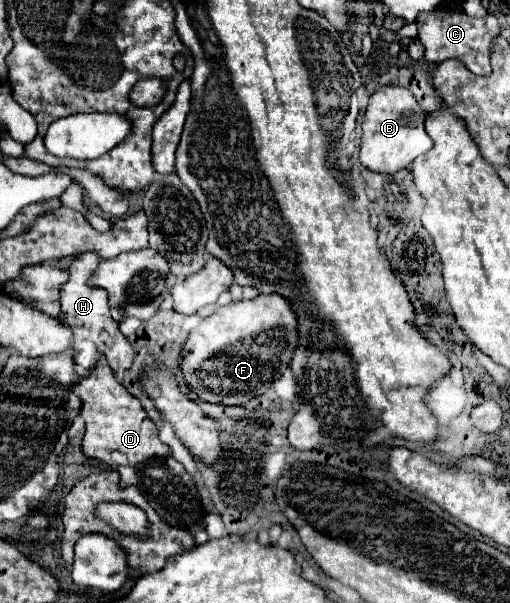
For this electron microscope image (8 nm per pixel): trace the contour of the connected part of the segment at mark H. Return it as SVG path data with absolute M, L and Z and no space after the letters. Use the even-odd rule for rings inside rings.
M85 252L85 254L75 256L71 260L71 264L67 268L69 280L61 288L61 316L59 316L59 324L73 332L73 338L75 338L75 344L73 344L75 362L83 370L93 368L95 360L99 358L99 354L105 354L109 366L115 372L121 372L121 370L127 370L131 366L131 362L133 362L133 348L127 342L127 338L119 332L119 324L111 316L107 292L103 288L89 286L89 280L91 280L91 276L95 276L97 266L99 266L99 256L95 252Z

